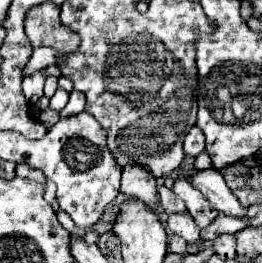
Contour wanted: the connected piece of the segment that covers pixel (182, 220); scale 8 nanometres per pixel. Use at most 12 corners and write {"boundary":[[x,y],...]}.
{"boundary":[[188,213],[170,215],[166,229],[186,243],[198,239],[198,227]]}

